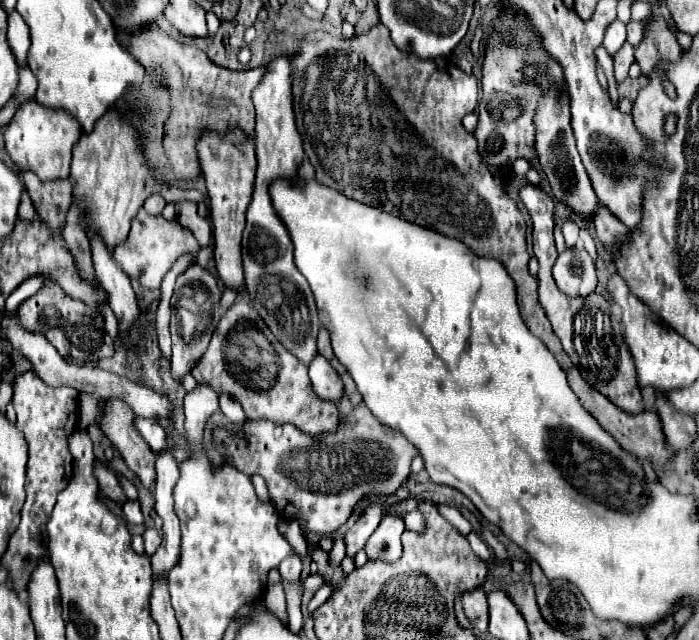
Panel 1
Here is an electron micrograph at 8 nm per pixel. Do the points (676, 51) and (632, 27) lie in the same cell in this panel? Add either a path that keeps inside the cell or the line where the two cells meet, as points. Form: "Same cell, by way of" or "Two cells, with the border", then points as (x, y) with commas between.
Two cells, with the border (635, 47), (639, 46), (639, 44), (643, 42), (646, 34), (646, 29), (649, 27), (649, 23), (654, 18), (655, 13)

